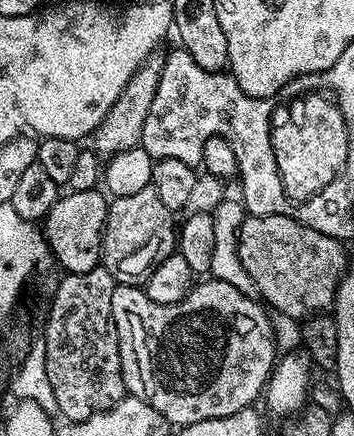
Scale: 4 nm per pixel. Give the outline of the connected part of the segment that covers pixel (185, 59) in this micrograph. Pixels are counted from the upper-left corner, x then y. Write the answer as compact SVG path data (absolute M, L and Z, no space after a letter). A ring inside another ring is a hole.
M175 47L171 53L165 54L165 59L160 83L156 87L156 99L152 99L152 111L148 111L148 119L144 121L141 148L154 161L180 159L180 163L201 166L204 143L213 137L221 137L223 133L230 133L230 125L234 125L234 101L242 101L242 113L254 113L254 125L258 125L258 133L242 133L242 141L231 139L228 142L236 156L237 180L240 183L238 195L245 211L252 217L272 214L289 216L294 213L302 225L314 229L318 193L296 206L286 196L271 143L271 102L248 96L229 72L204 71L204 67L200 67L200 63L196 63L196 59L192 59L186 49ZM226 113L230 113L230 121L226 121ZM246 137L258 137L258 141L246 141Z

